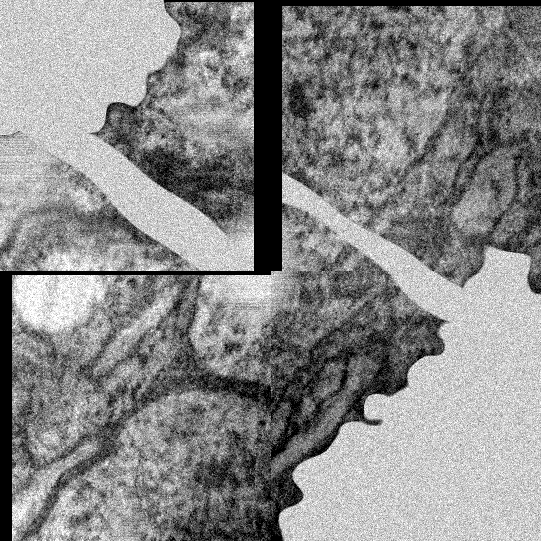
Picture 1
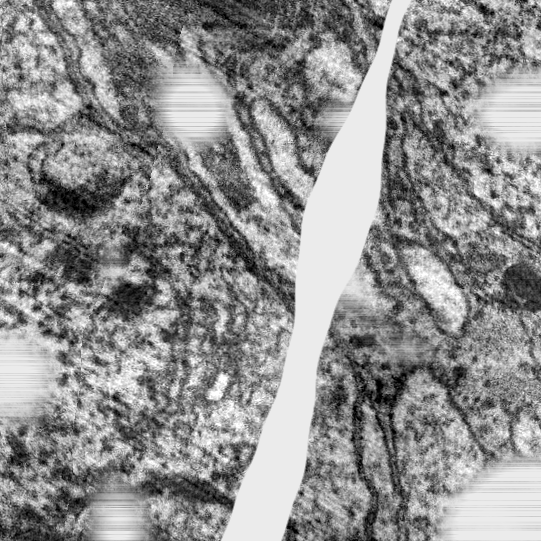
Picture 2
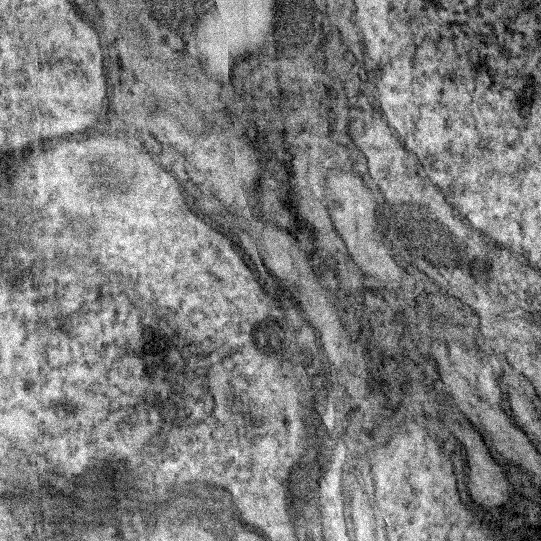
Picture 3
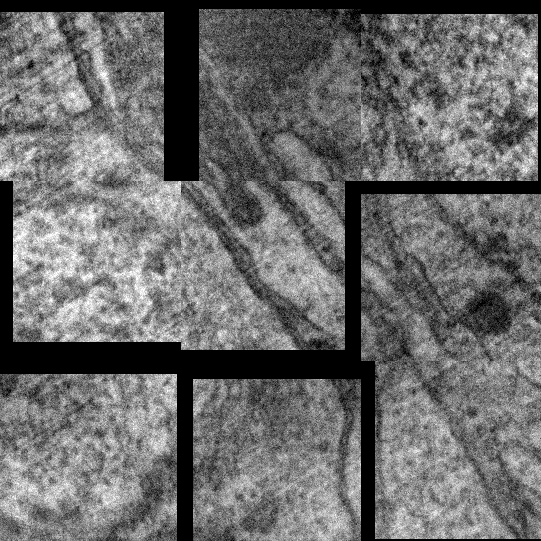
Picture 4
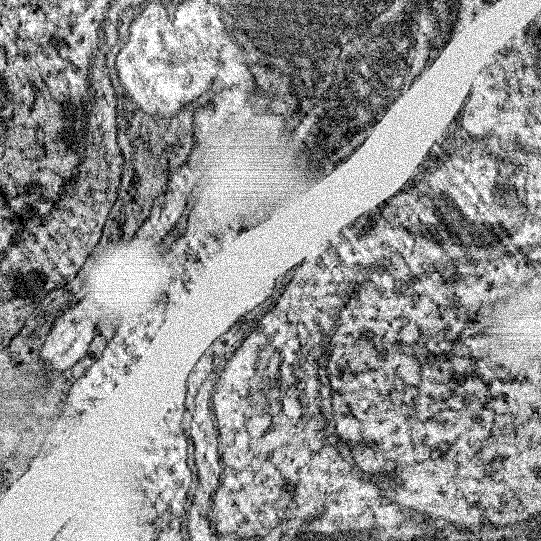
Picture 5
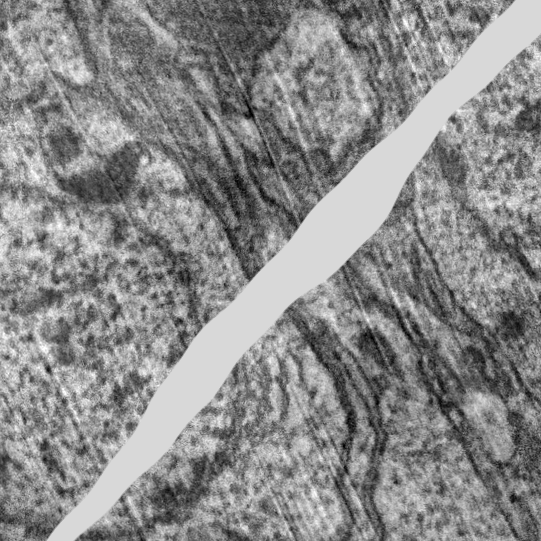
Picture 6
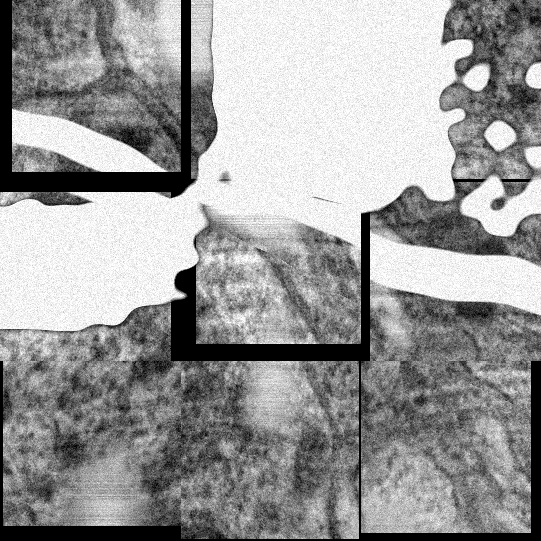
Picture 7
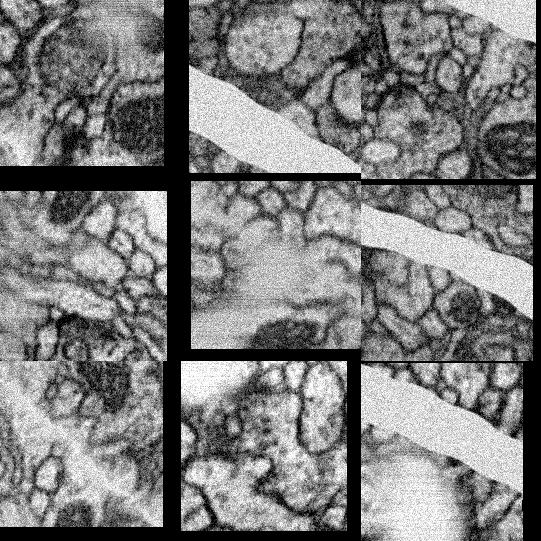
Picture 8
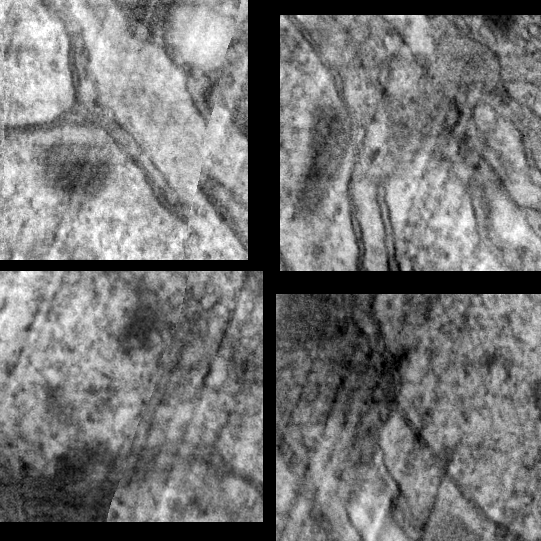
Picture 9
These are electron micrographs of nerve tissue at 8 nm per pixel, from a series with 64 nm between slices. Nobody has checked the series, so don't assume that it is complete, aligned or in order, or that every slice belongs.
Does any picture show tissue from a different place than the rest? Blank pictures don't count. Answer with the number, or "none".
8

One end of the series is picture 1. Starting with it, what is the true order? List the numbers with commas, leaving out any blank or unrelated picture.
1, 3, 9, 7, 2, 4, 5, 6

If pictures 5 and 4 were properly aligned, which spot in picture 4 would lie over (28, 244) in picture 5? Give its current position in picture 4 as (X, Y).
(498, 273)

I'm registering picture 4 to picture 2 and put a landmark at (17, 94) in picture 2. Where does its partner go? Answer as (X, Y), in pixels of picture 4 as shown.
(28, 93)

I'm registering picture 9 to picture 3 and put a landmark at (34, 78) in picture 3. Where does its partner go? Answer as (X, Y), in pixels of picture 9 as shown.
(0, 68)

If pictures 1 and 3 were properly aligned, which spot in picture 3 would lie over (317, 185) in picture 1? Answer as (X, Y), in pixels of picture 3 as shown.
(503, 169)

